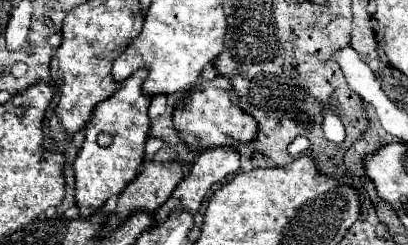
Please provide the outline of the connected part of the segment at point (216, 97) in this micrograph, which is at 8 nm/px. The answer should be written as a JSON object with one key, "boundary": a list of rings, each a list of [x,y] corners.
{"boundary":[[[216,77],[214,81],[206,83],[200,91],[188,91],[188,93],[192,95],[178,101],[172,121],[178,137],[188,145],[190,151],[200,153],[204,149],[214,149],[218,145],[236,149],[254,139],[258,125],[250,115],[242,113],[238,105],[238,95],[234,93],[230,81],[226,81],[224,77]]]}

